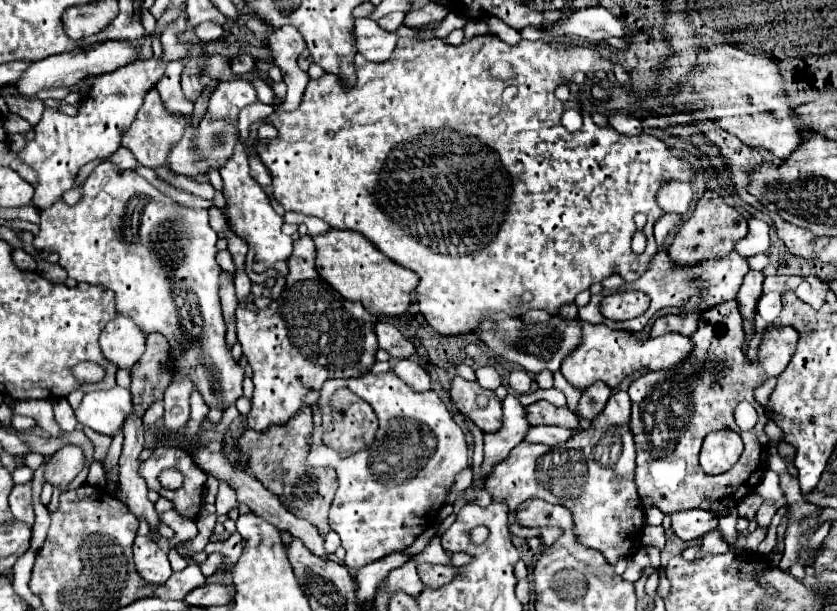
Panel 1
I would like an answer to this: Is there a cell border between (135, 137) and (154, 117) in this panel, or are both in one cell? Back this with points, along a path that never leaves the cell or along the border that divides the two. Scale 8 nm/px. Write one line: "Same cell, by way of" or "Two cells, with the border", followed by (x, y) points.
Same cell, by way of (142, 126)

